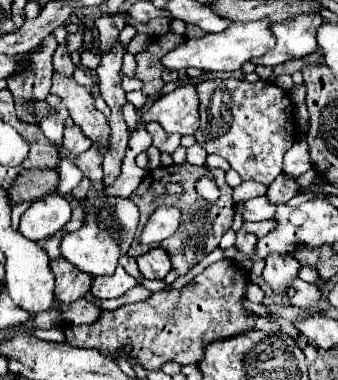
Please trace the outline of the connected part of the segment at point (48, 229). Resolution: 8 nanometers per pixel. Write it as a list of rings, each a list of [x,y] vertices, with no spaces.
[[[62,195],[36,199],[20,219],[20,233],[30,241],[42,241],[64,229],[70,221],[70,203]]]

